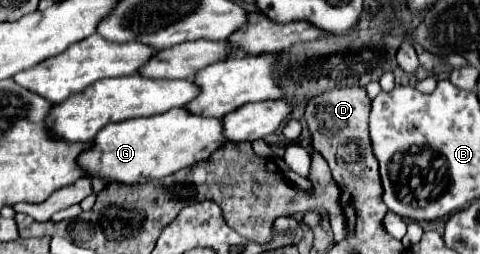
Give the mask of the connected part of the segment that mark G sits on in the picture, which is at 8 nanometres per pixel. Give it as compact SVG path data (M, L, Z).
M173 108L165 114L149 118L133 118L127 122L117 122L105 126L93 140L93 148L79 156L79 164L91 176L103 176L109 182L149 182L155 178L165 178L181 168L193 166L207 160L217 148L225 146L221 118L205 118L191 114L185 108Z

